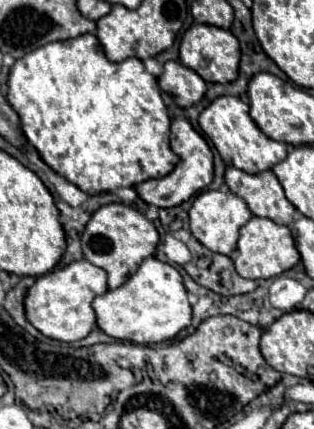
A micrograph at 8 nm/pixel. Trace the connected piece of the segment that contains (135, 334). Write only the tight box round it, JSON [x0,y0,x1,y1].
[92,257,192,345]

